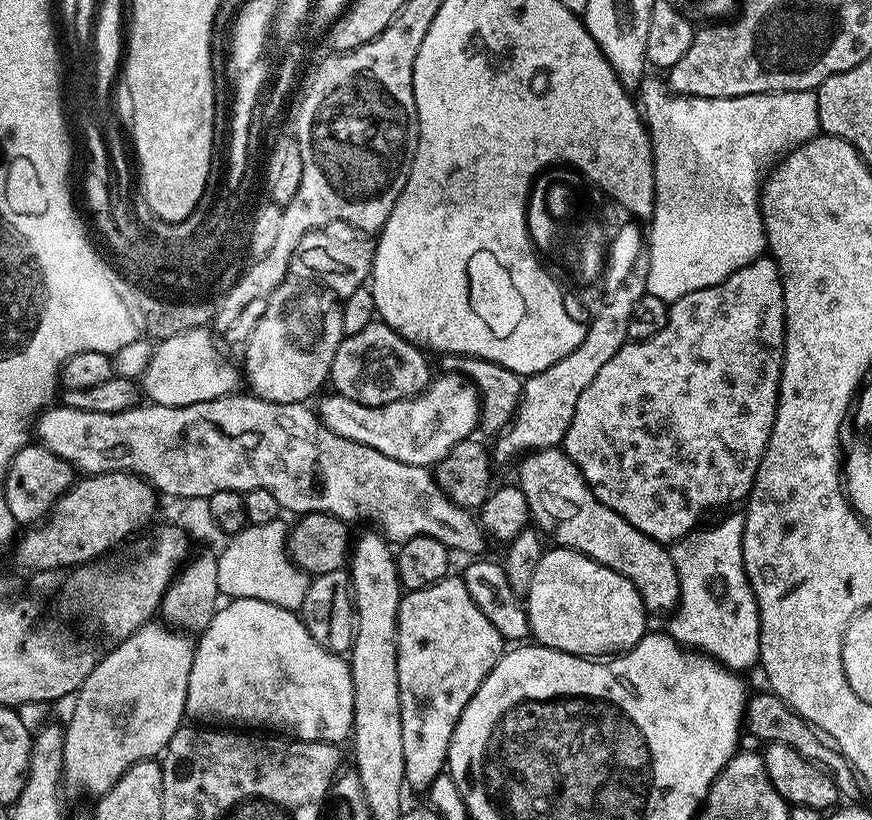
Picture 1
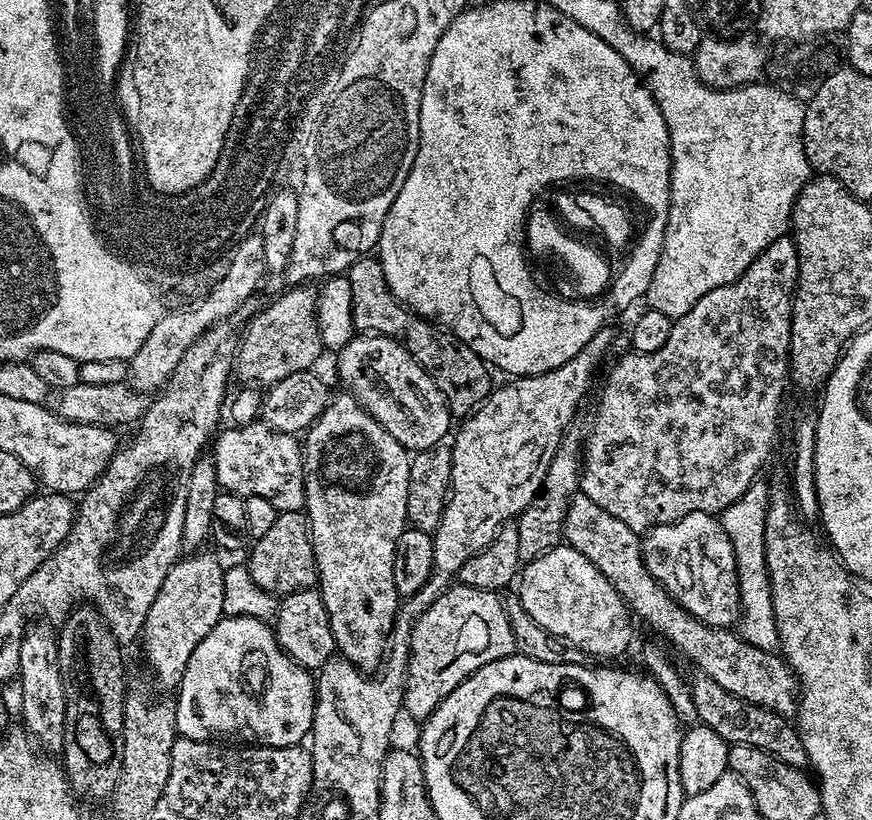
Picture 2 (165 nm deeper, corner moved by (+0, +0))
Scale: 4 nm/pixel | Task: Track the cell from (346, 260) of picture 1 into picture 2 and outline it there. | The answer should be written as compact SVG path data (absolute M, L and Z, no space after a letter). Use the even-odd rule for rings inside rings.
M292 286L289 292L282 293L269 308L261 307L244 325L234 365L235 379L240 379L241 385L274 385L287 375L311 369L320 352L325 351L316 321L318 292L315 287L308 287L312 286Z

